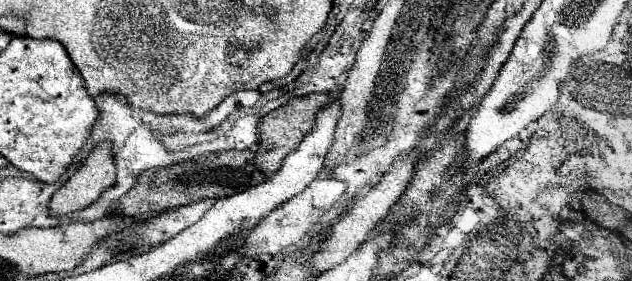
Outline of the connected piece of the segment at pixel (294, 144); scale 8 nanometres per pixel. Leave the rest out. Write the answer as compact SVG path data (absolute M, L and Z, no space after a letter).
M313 93L305 97L293 97L287 105L271 111L265 115L259 123L259 151L255 153L255 165L267 173L273 173L279 169L279 165L285 161L287 153L299 147L299 141L315 127L315 117L321 107L327 107L333 101L331 93Z

